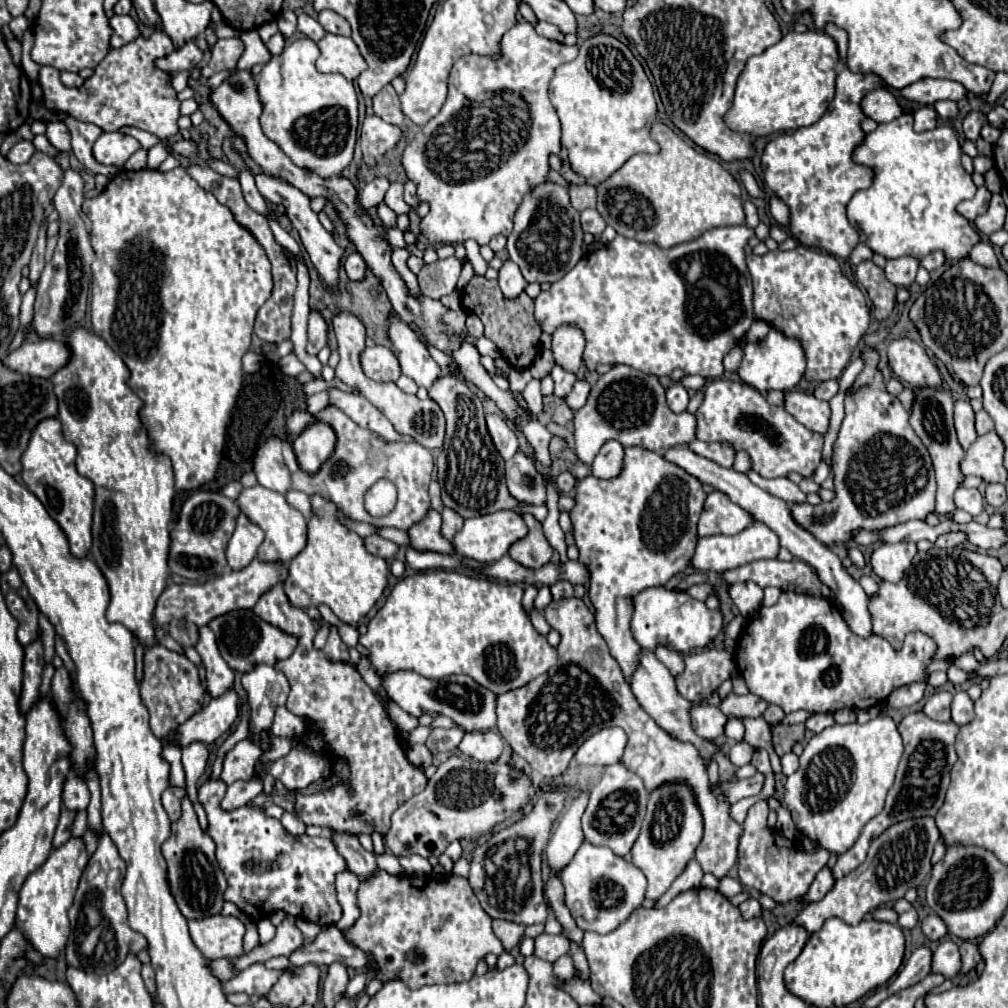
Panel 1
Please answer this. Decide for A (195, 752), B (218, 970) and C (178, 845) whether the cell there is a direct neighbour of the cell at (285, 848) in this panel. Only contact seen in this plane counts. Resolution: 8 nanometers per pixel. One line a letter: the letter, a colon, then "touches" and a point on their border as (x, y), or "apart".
A: touches (196, 793)
B: apart
C: touches (218, 863)

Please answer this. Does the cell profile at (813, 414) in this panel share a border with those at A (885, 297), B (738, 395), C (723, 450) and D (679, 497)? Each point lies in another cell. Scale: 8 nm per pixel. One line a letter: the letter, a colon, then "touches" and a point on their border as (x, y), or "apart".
A: apart
B: touches (801, 423)
C: apart
D: apart

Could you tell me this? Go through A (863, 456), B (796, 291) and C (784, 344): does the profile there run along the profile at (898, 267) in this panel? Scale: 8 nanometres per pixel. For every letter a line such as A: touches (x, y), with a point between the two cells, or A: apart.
A: apart
B: apart
C: apart

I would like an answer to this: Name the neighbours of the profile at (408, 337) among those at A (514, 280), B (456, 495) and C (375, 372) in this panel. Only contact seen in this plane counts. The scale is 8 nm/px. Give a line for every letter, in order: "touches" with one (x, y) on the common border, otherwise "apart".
A: apart
B: touches (436, 381)
C: touches (398, 360)

